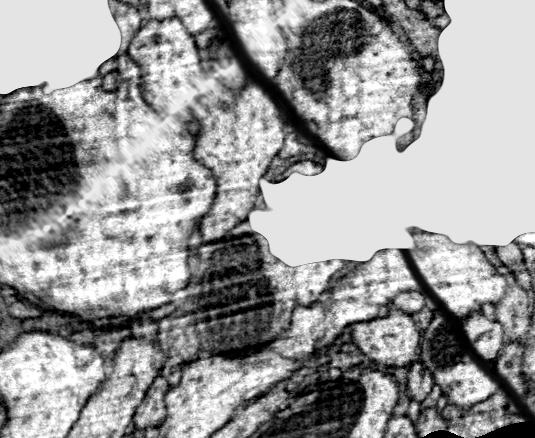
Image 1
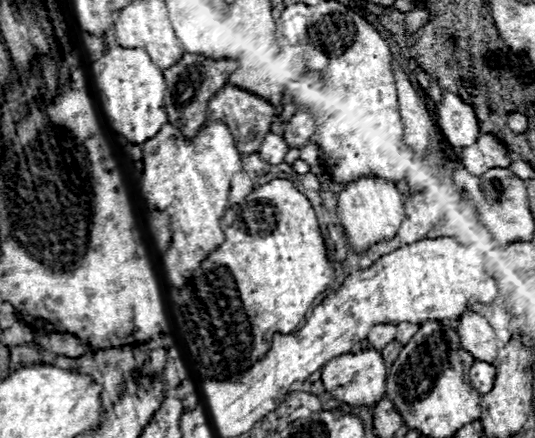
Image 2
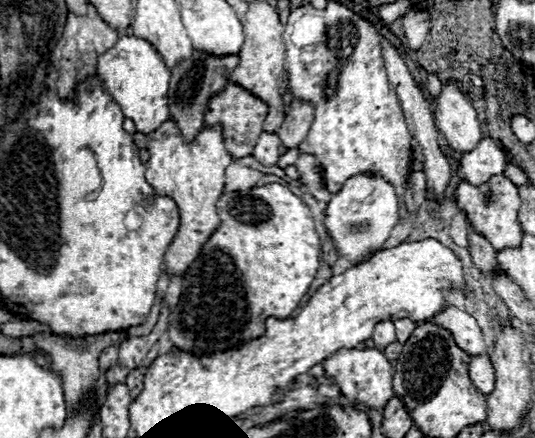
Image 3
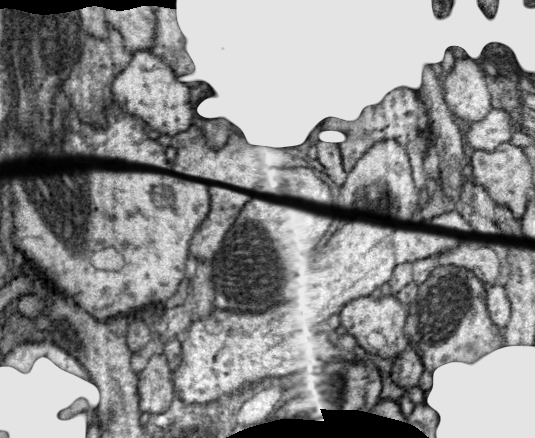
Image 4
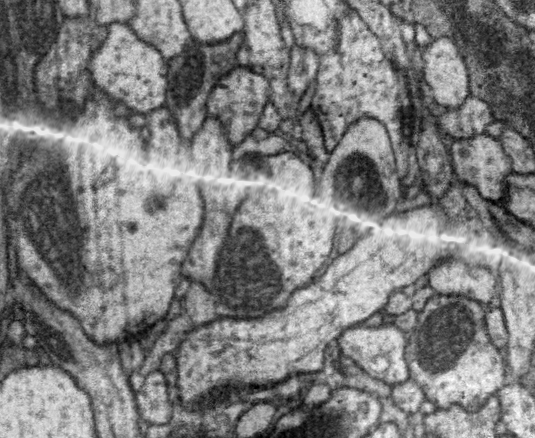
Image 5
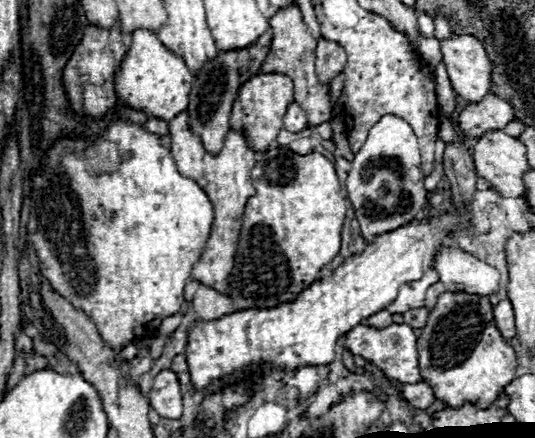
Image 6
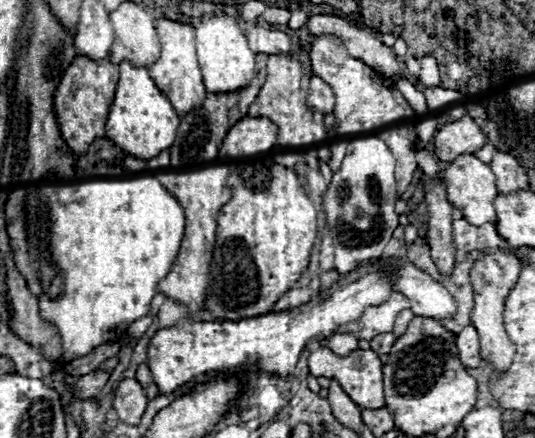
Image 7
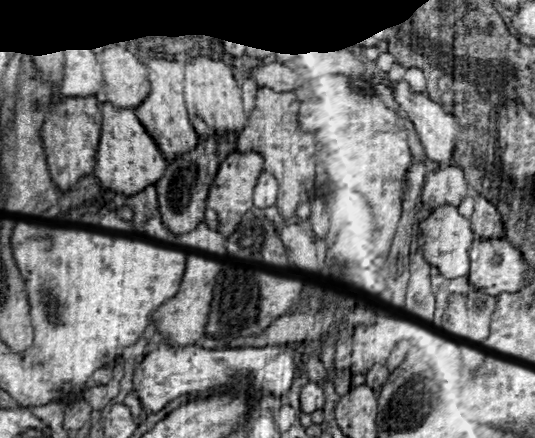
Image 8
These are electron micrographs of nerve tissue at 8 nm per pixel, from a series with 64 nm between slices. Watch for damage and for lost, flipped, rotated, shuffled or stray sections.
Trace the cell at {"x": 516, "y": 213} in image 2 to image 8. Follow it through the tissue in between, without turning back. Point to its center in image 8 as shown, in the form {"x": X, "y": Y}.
{"x": 447, "y": 241}

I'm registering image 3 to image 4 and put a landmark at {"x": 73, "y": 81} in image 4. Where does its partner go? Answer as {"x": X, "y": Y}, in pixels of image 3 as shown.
{"x": 56, "y": 64}

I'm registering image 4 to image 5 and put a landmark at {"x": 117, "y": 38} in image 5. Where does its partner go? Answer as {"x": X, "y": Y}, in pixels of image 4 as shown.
{"x": 140, "y": 70}

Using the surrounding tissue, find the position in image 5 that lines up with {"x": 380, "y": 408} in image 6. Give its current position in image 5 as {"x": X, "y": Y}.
{"x": 369, "y": 414}

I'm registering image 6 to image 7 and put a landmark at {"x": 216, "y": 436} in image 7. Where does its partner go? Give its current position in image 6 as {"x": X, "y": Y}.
{"x": 255, "y": 420}

